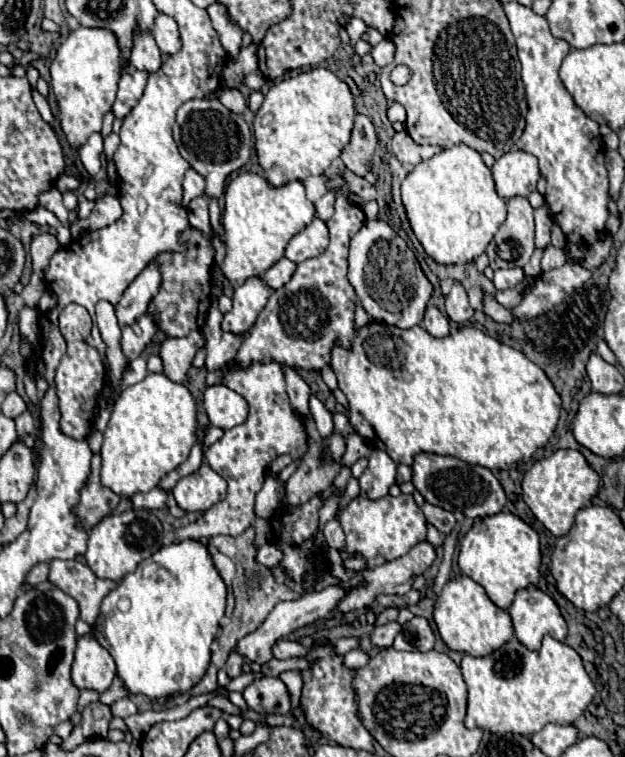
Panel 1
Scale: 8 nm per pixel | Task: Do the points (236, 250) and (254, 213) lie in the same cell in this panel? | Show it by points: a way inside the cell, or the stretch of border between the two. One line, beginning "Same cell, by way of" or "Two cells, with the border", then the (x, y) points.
Same cell, by way of (245, 245)

